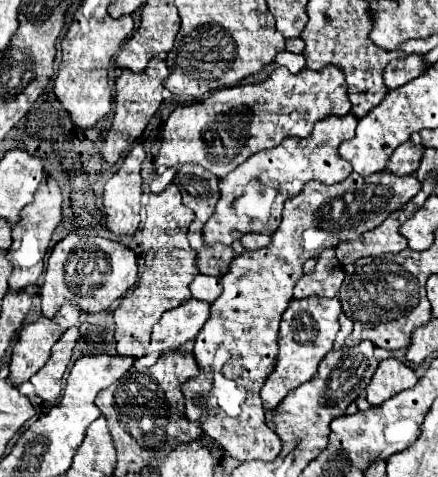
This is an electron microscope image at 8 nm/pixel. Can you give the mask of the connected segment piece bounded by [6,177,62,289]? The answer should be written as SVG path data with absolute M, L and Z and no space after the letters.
M46 177L38 185L34 201L22 209L20 221L12 227L12 245L6 253L8 261L14 267L10 275L12 289L24 289L26 285L34 285L38 281L40 273L44 271L44 257L50 247L50 237L60 221L62 221L62 191L60 191L58 181L54 181L52 177Z

